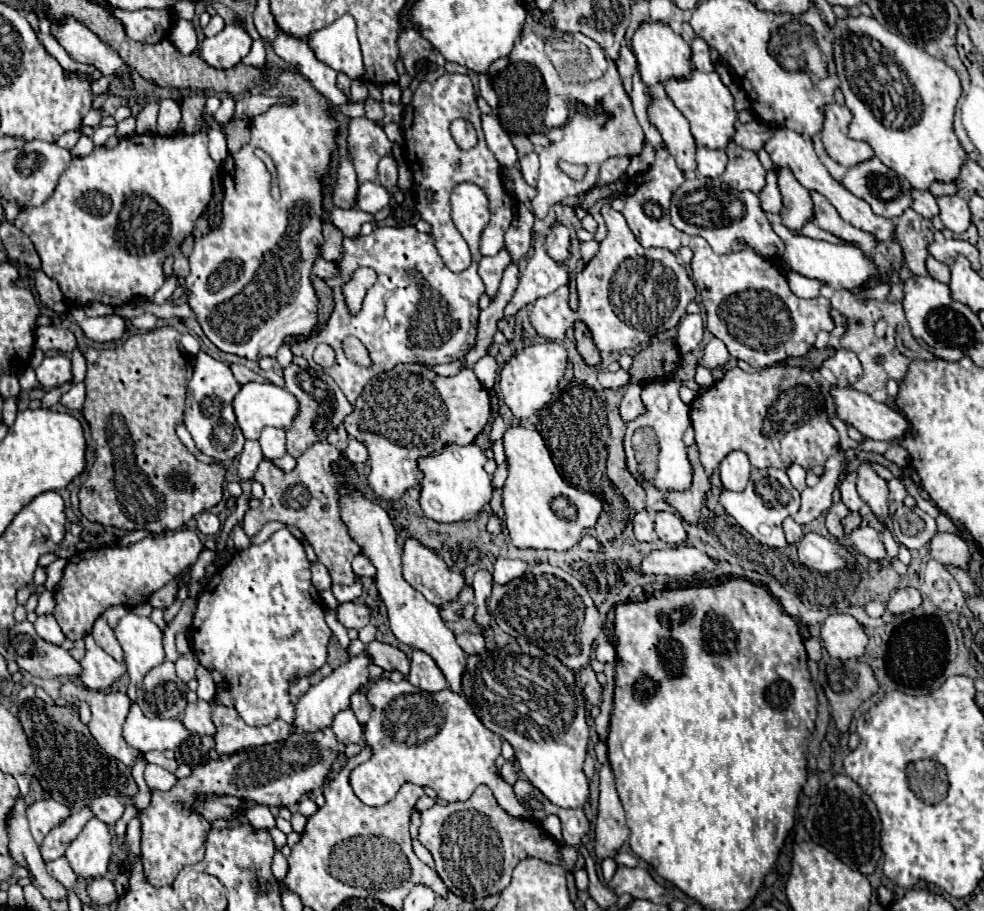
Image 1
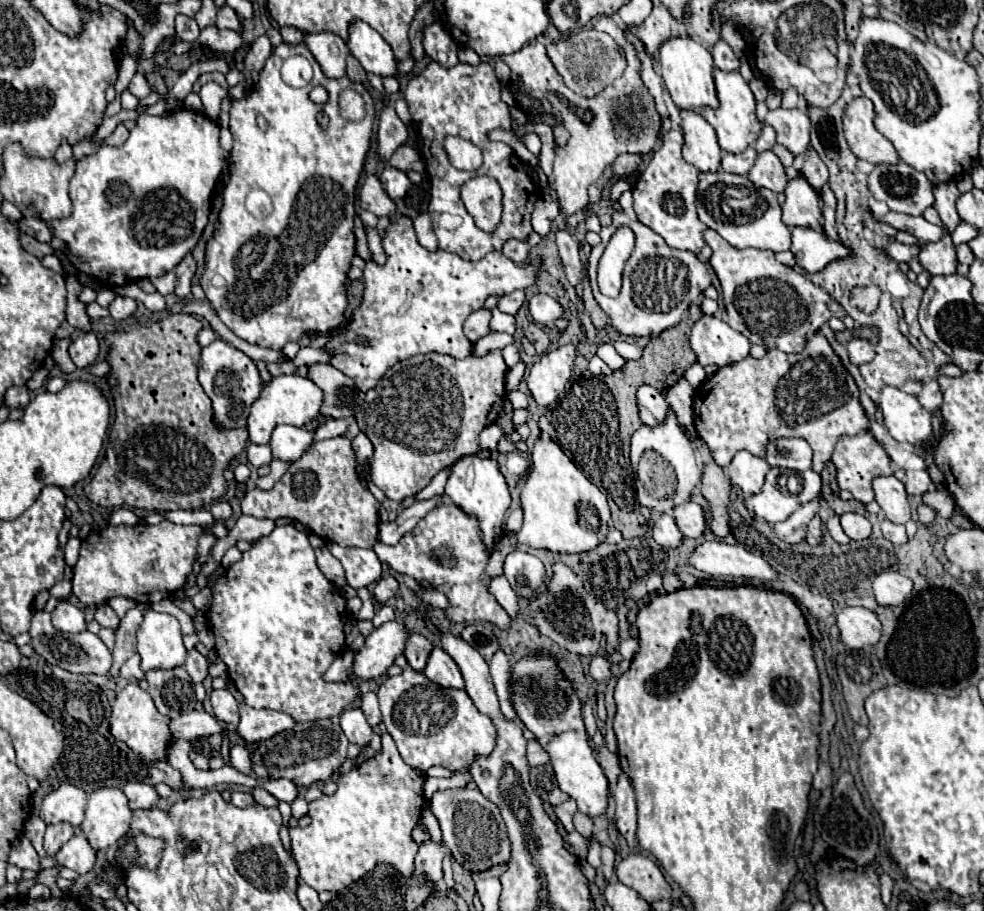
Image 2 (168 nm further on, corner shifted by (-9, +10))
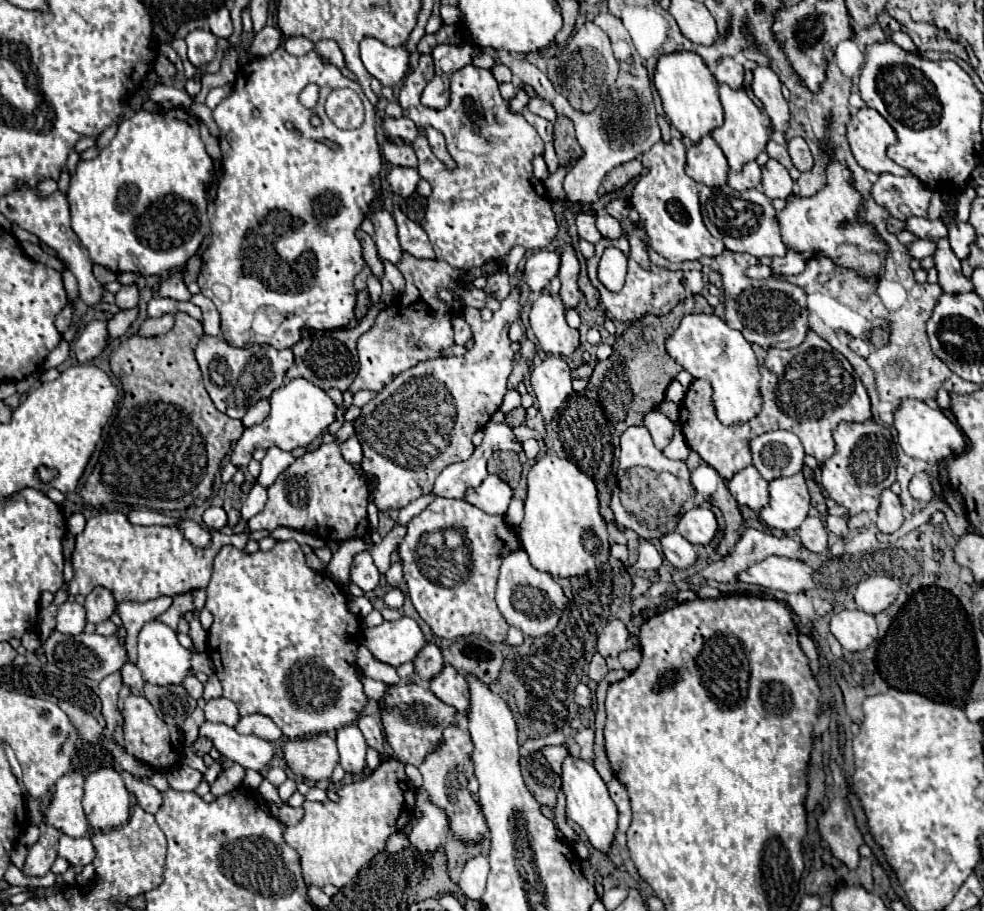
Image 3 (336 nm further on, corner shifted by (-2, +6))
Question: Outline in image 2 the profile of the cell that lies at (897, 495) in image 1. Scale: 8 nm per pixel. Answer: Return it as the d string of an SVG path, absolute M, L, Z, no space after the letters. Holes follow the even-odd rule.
M909 470L907 472L905 488L907 488L909 496L921 496L921 494L925 494L929 490L929 486L931 486L931 478L929 478L927 470L921 470L921 472Z

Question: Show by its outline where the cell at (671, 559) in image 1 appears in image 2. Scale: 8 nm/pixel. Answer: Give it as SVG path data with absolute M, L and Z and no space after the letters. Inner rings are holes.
M703 542L691 554L689 564L711 576L743 576L759 580L777 580L773 566L743 546L727 542Z

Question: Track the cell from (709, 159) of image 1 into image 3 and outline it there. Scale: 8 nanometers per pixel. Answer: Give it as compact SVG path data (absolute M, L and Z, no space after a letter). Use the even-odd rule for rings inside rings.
M752 160L742 166L742 172L728 172L728 186L742 192L748 188L758 188L760 184L760 166Z

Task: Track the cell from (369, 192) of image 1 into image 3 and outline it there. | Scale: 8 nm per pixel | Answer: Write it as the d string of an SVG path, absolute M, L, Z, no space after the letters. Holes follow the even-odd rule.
M394 166L386 176L384 176L384 188L390 194L396 196L410 196L416 190L416 184L420 180L420 174L416 168L402 168Z

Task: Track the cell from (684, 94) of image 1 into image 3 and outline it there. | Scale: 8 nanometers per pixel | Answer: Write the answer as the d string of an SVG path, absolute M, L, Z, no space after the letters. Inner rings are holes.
M718 84L718 92L720 92L720 102L724 108L724 124L714 128L712 138L716 140L716 144L722 148L728 166L738 172L742 168L742 164L746 164L748 160L756 160L756 156L766 148L766 142L770 138L770 120L762 114L762 110L748 98L748 94L738 88L730 88L726 84Z

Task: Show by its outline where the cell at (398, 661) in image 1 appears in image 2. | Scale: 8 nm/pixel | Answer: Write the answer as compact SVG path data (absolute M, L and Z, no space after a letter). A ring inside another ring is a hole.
M411 634L411 636L409 636L409 644L407 644L407 648L405 648L405 658L407 658L407 662L409 662L409 666L411 666L413 670L423 672L431 650L433 650L433 644L431 644L425 636L421 636L421 634Z

